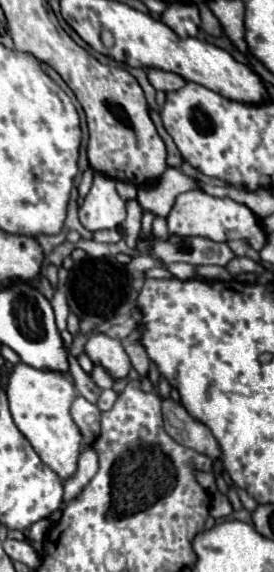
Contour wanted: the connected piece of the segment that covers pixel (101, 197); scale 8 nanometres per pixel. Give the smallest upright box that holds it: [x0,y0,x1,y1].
[79,173,125,233]

